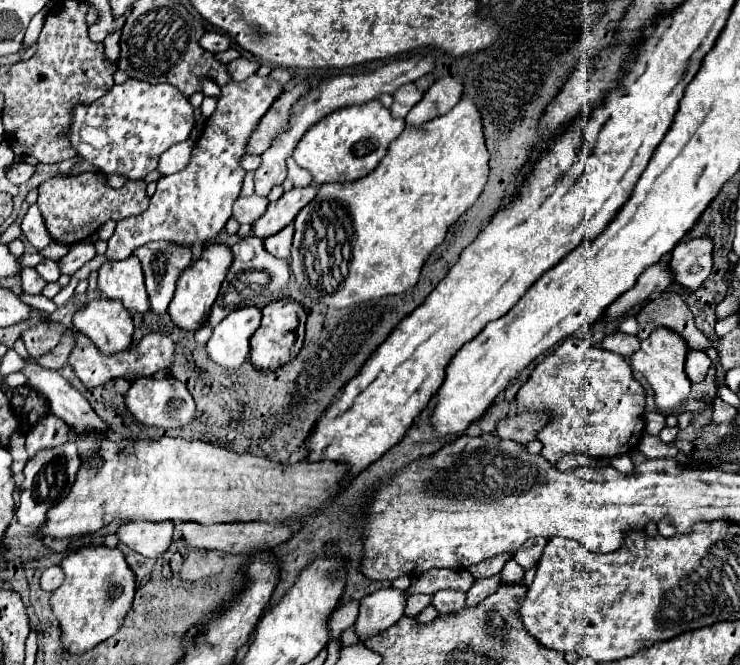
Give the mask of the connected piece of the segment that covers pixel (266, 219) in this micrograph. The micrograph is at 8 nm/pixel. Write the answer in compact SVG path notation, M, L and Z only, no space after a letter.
M309 185L309 187L293 187L291 191L283 193L283 197L275 203L269 203L267 211L251 225L251 233L255 237L269 237L269 235L275 235L279 233L283 227L287 227L289 223L293 223L293 219L297 217L297 213L313 201L317 193L317 187L315 185Z

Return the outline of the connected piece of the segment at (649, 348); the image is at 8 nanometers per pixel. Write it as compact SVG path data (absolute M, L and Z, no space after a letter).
M657 329L657 331L653 331L653 335L649 335L649 339L645 339L641 343L641 349L631 357L631 367L637 369L645 377L649 387L653 389L655 407L659 411L671 411L671 413L681 411L681 403L691 393L691 383L683 371L687 351L689 351L689 347L685 347L685 341L677 339L677 335L673 335L673 331Z

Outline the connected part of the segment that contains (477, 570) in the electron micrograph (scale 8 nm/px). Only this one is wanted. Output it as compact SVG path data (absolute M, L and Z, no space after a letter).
M499 555L497 559L489 559L485 563L479 563L477 567L469 567L469 573L475 577L475 579L483 579L483 577L493 577L497 573L501 573L505 561L509 559L509 555Z

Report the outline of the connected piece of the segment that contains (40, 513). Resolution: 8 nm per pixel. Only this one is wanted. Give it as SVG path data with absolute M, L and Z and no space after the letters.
M65 443L57 451L43 451L41 455L35 455L33 459L29 459L23 469L25 481L19 487L21 497L19 497L19 507L17 507L17 521L25 527L31 527L35 533L41 527L45 527L47 511L71 491L77 467L79 467L79 455L77 455L75 443Z

